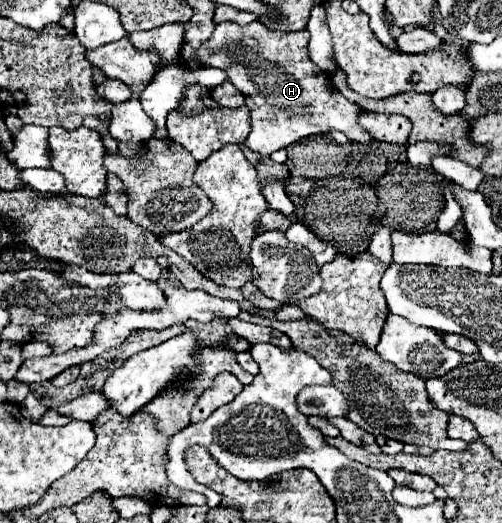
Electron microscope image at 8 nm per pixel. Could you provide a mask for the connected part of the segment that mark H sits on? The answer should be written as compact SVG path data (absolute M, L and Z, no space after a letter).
M260 21L238 25L220 23L208 43L198 49L198 61L204 67L220 67L228 73L228 81L238 87L250 107L250 135L246 145L260 153L284 149L300 139L312 135L324 135L328 131L342 131L350 141L370 143L374 141L362 125L358 125L358 105L346 101L338 89L334 89L326 71L312 63L308 55L310 33L278 33L266 29Z

